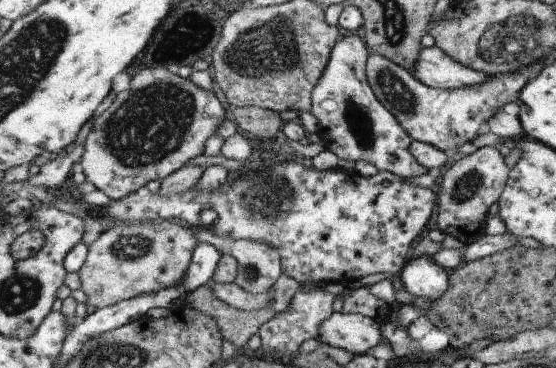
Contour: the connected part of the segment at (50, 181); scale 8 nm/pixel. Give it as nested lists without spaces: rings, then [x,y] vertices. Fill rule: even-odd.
[[[81,149],[75,150],[71,154],[61,152],[59,155],[54,156],[52,160],[39,167],[37,174],[31,175],[23,180],[23,184],[25,186],[26,183],[33,186],[41,185],[47,188],[47,191],[51,191],[55,186],[59,186],[61,182],[71,176],[73,167],[81,158],[81,155]]]

